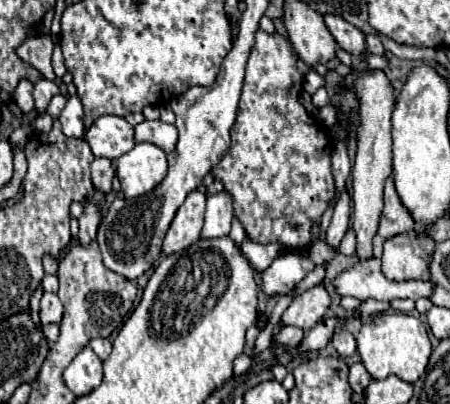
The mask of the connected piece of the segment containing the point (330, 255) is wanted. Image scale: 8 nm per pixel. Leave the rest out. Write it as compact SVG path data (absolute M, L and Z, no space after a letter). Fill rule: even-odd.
M321 237L317 243L311 245L309 251L309 258L315 263L315 265L321 265L322 263L329 263L333 261L335 257L335 249Z

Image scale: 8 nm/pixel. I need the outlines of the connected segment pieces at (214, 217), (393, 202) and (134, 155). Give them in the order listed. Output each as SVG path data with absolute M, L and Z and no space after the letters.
M225 191L207 197L205 225L201 231L203 239L217 239L217 237L229 235L231 221L233 221L233 205L231 203L233 203L233 199Z
M389 177L387 185L385 185L385 207L383 207L383 213L379 219L379 231L373 237L373 255L381 257L385 239L393 237L397 233L405 233L409 229L415 229L415 221L411 219L409 211L401 205L399 195L395 191L395 185Z
M137 143L117 159L121 191L127 199L155 189L167 173L167 155L153 143Z

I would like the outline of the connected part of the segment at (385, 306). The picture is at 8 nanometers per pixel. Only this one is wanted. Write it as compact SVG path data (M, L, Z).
M365 299L355 309L353 317L369 317L373 313L383 313L383 311L389 311L389 303L383 303L383 301L377 301L377 299Z

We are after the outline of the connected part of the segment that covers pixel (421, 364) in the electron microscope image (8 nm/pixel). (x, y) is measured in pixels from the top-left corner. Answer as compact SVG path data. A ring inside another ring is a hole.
M383 313L383 317L361 327L357 335L357 351L373 379L387 379L391 373L407 383L415 383L421 373L425 373L431 355L431 341L425 325L417 317L405 313Z

